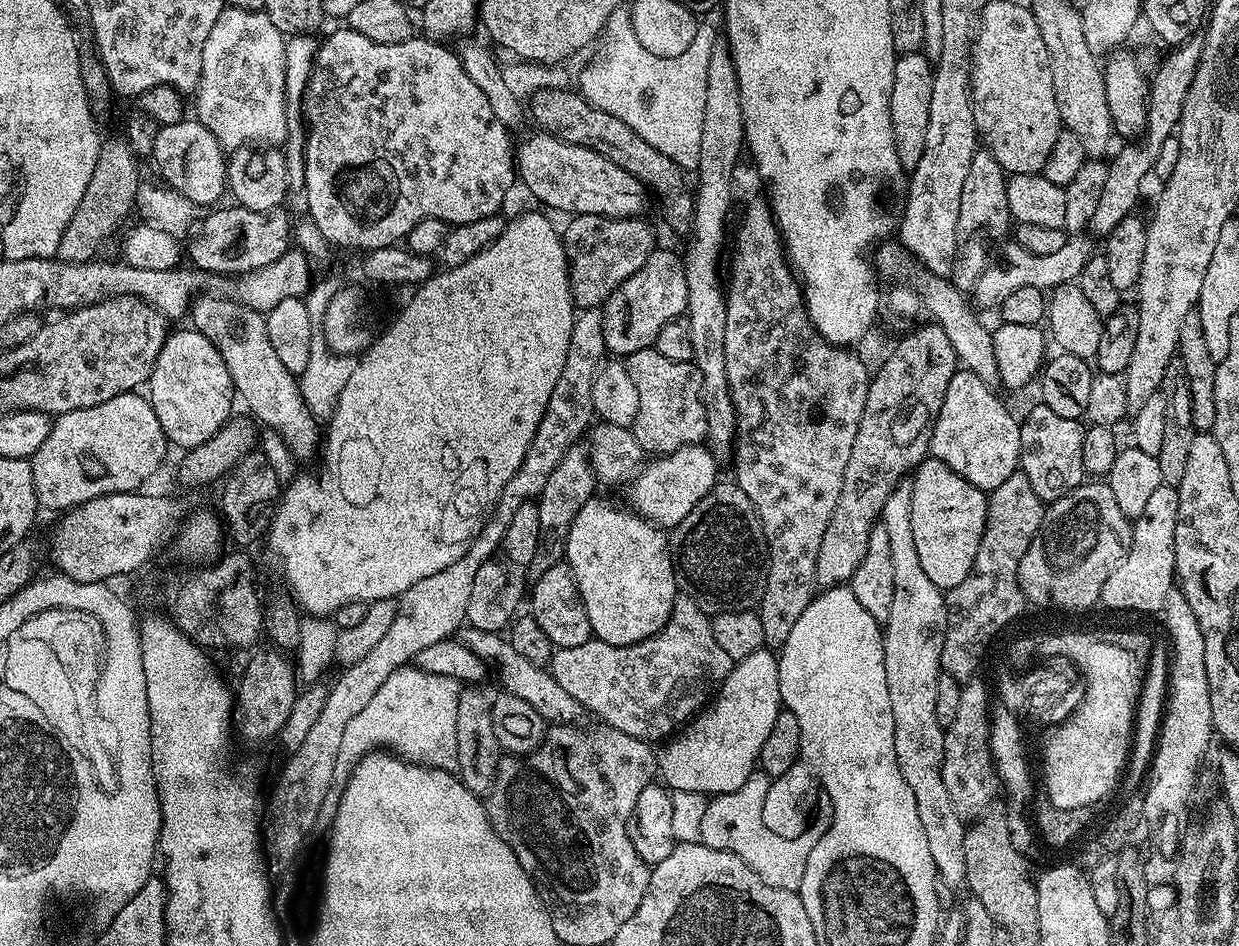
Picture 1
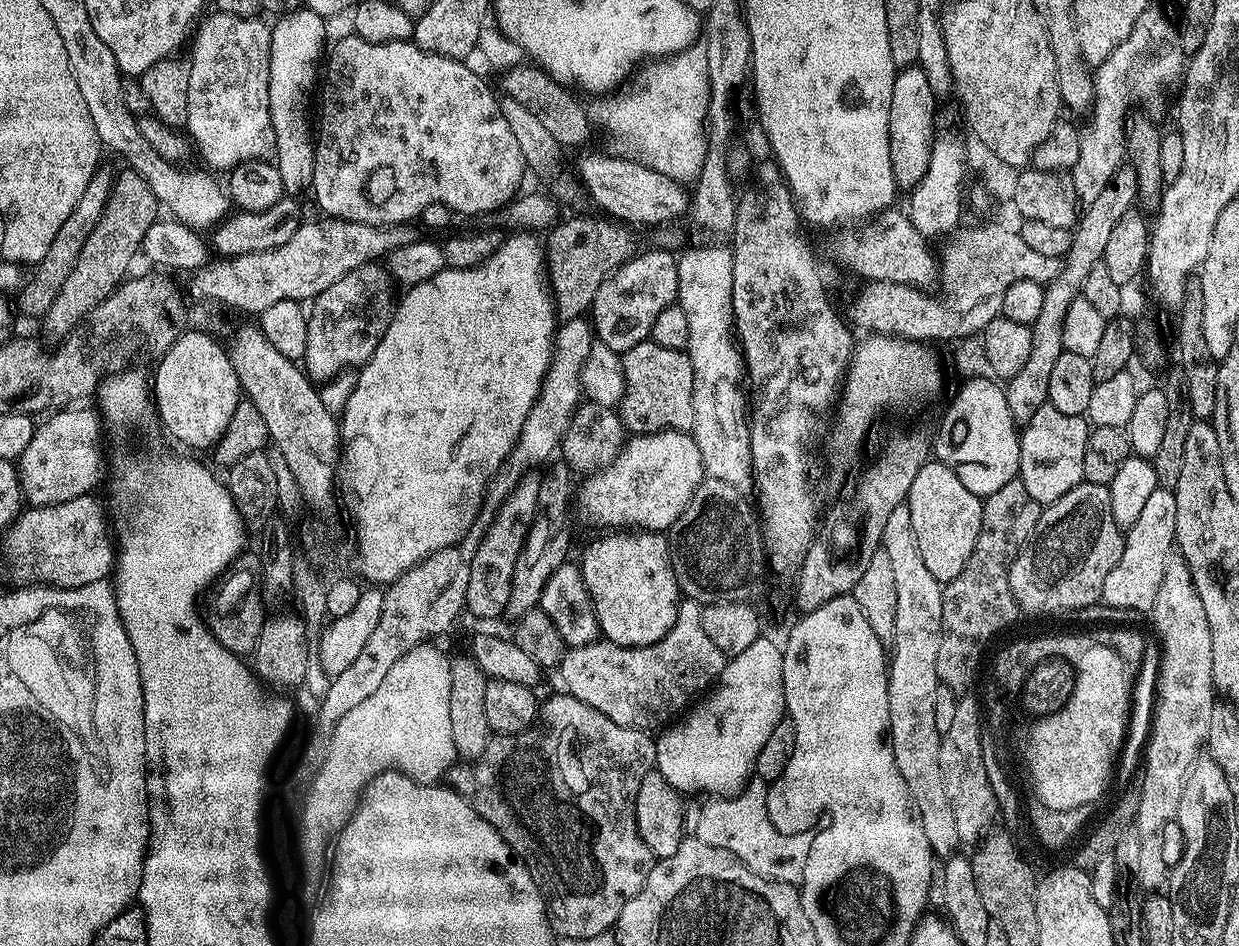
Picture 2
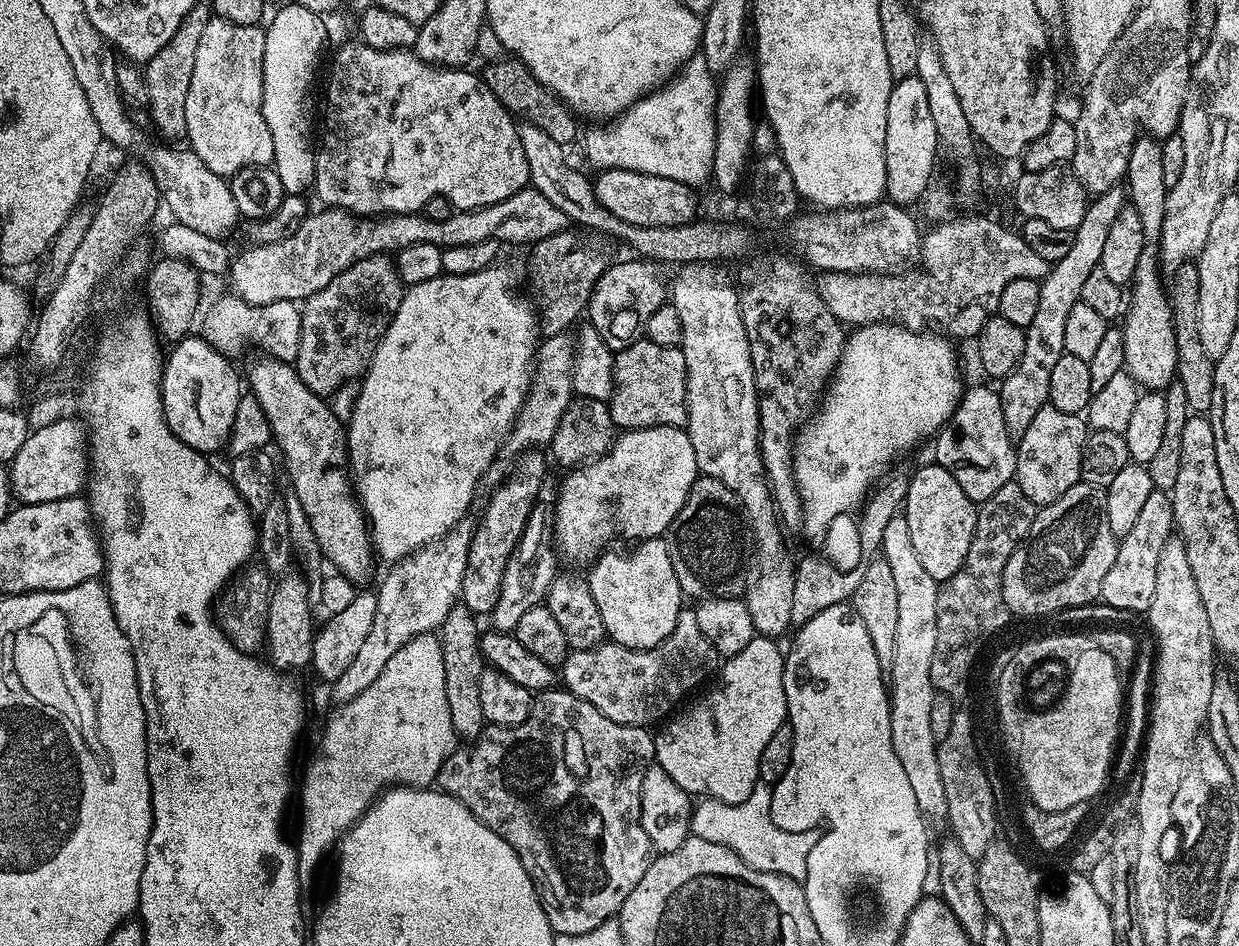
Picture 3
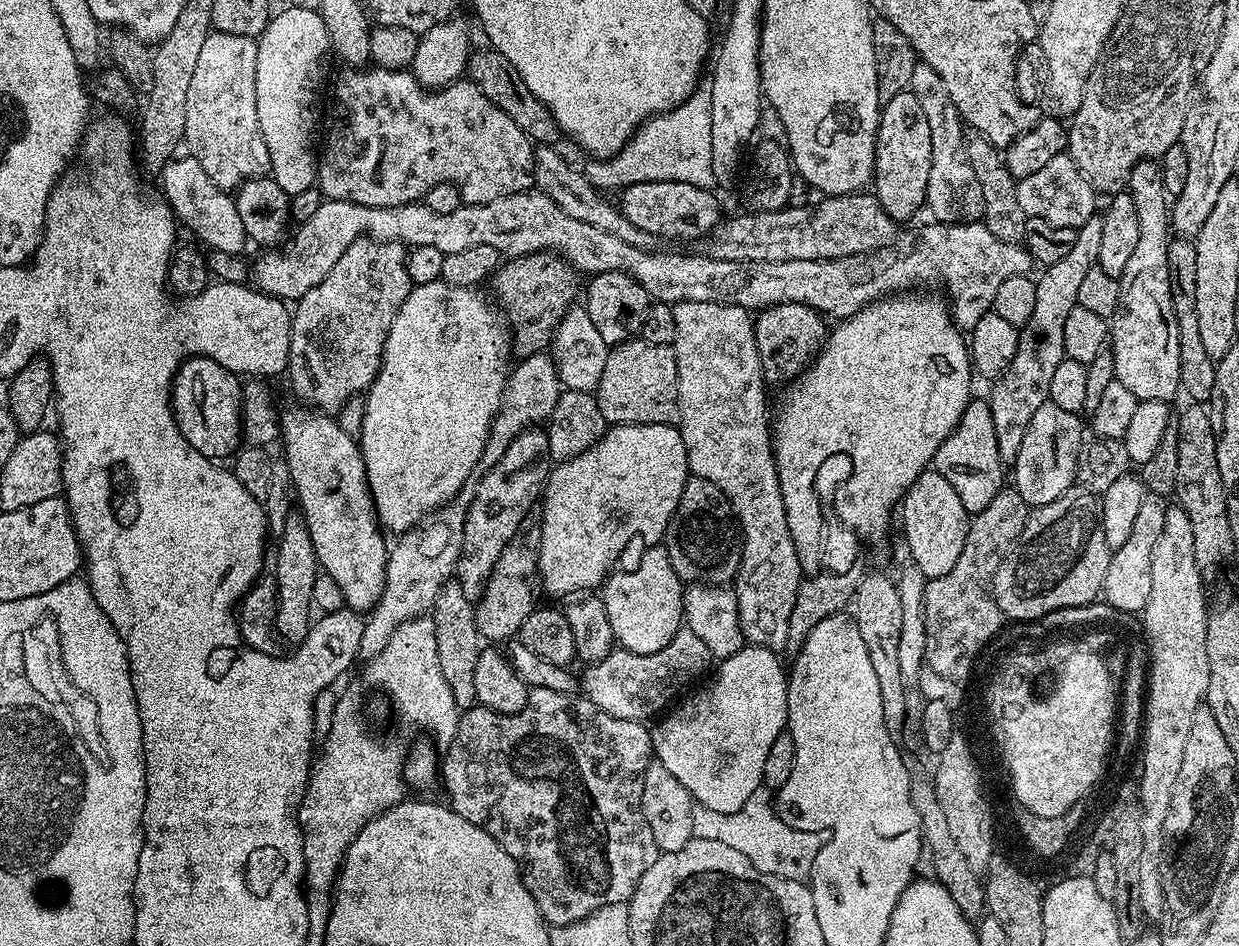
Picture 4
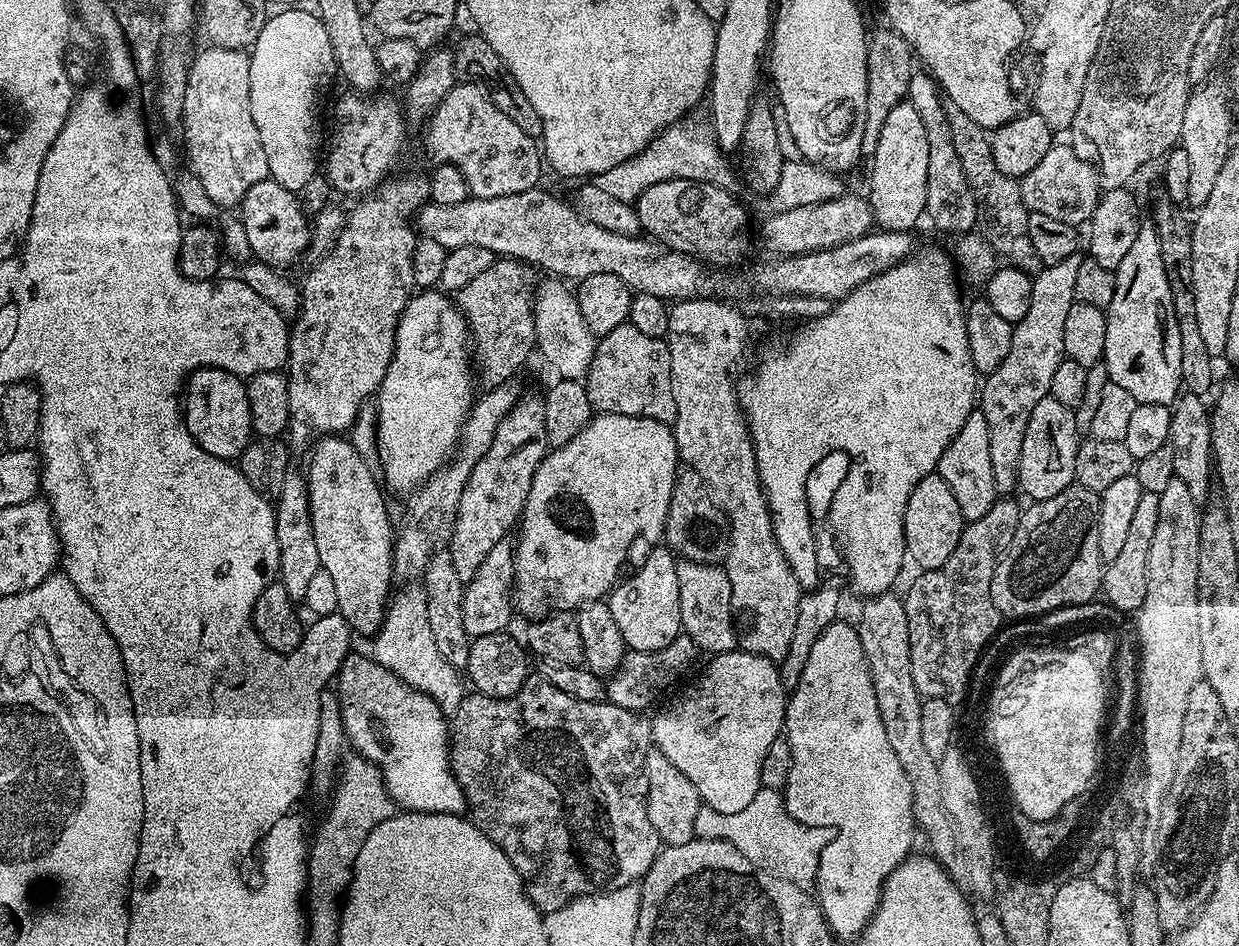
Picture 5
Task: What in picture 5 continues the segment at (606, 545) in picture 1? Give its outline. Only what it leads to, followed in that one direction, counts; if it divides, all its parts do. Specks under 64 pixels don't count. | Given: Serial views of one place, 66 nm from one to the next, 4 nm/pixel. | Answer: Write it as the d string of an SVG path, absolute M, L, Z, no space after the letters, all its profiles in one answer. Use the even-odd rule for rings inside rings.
M656 546L644 560L644 565L629 580L621 579L606 599L618 630L622 630L625 645L633 652L653 652L670 646L682 635L682 614L678 606L677 557L671 548Z

